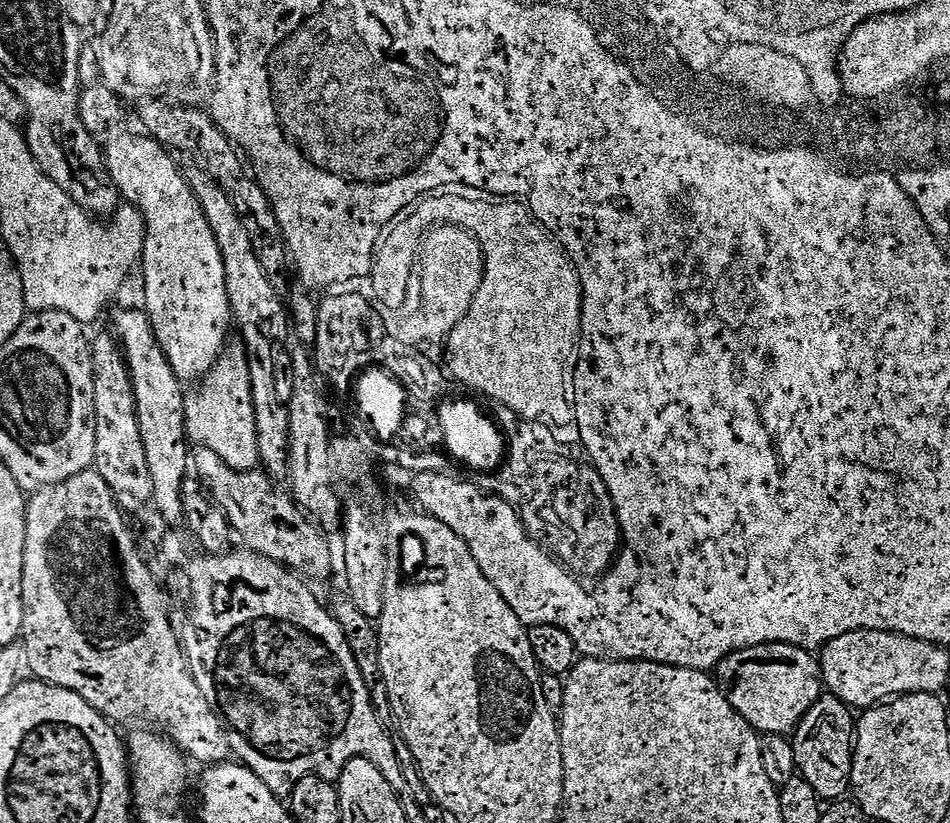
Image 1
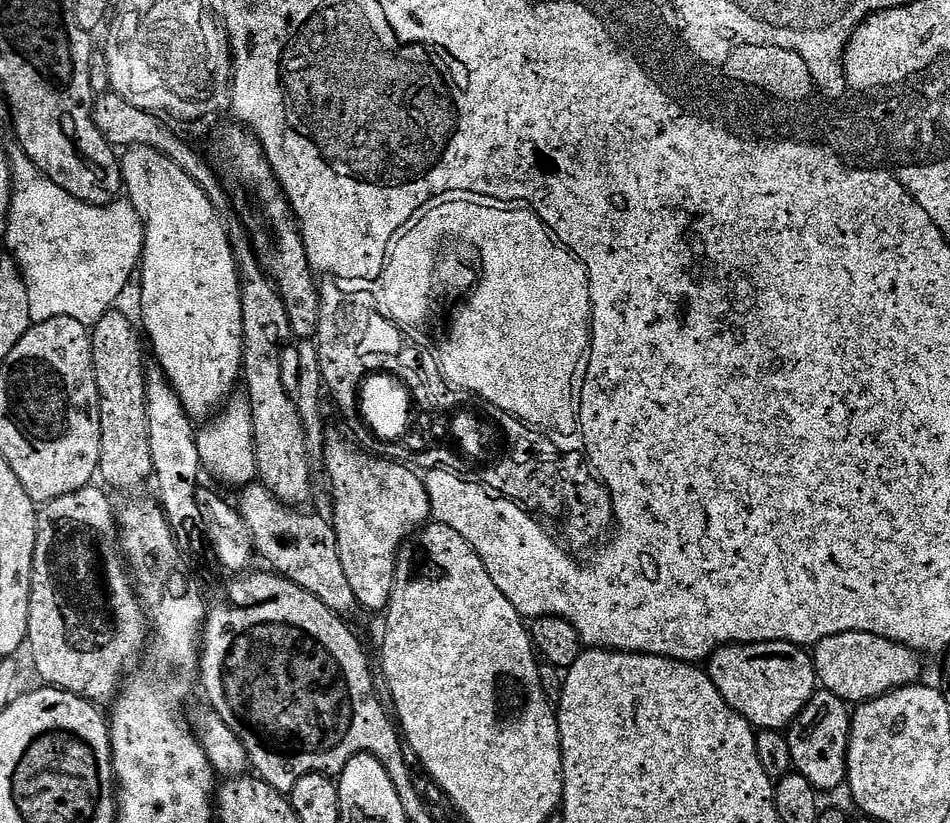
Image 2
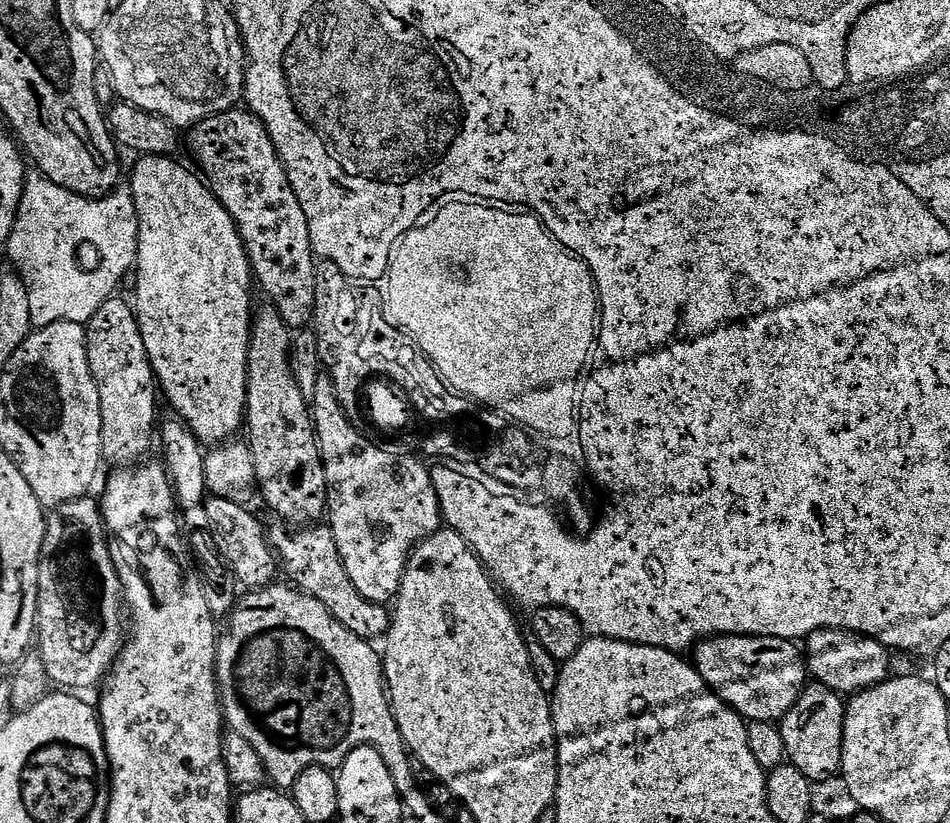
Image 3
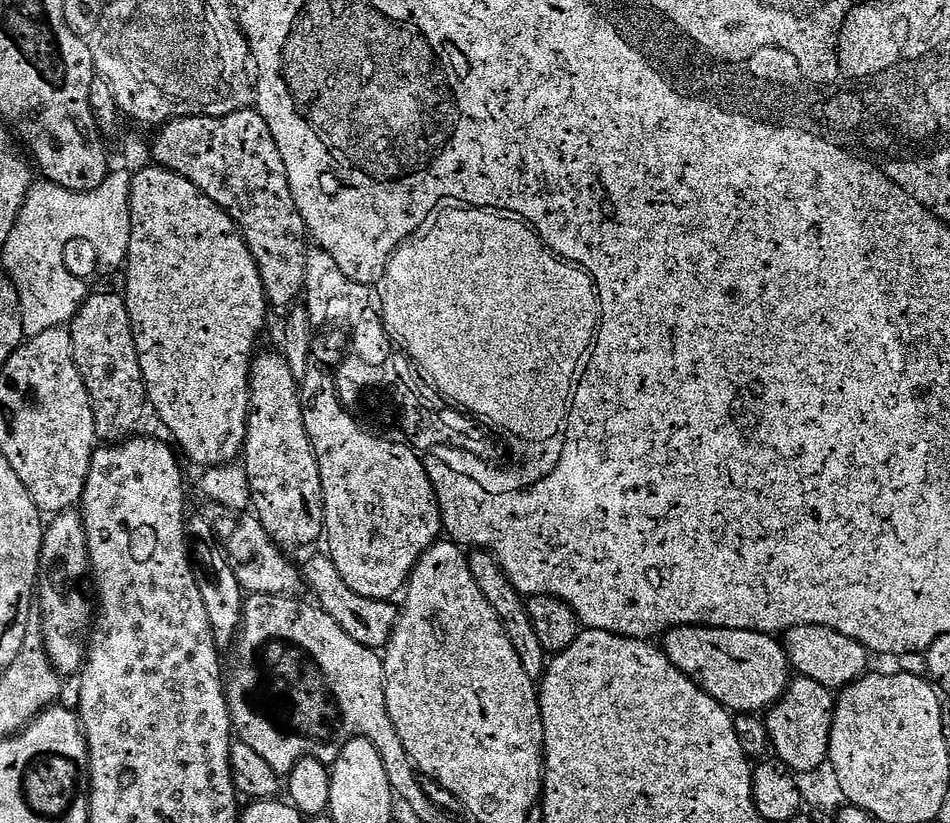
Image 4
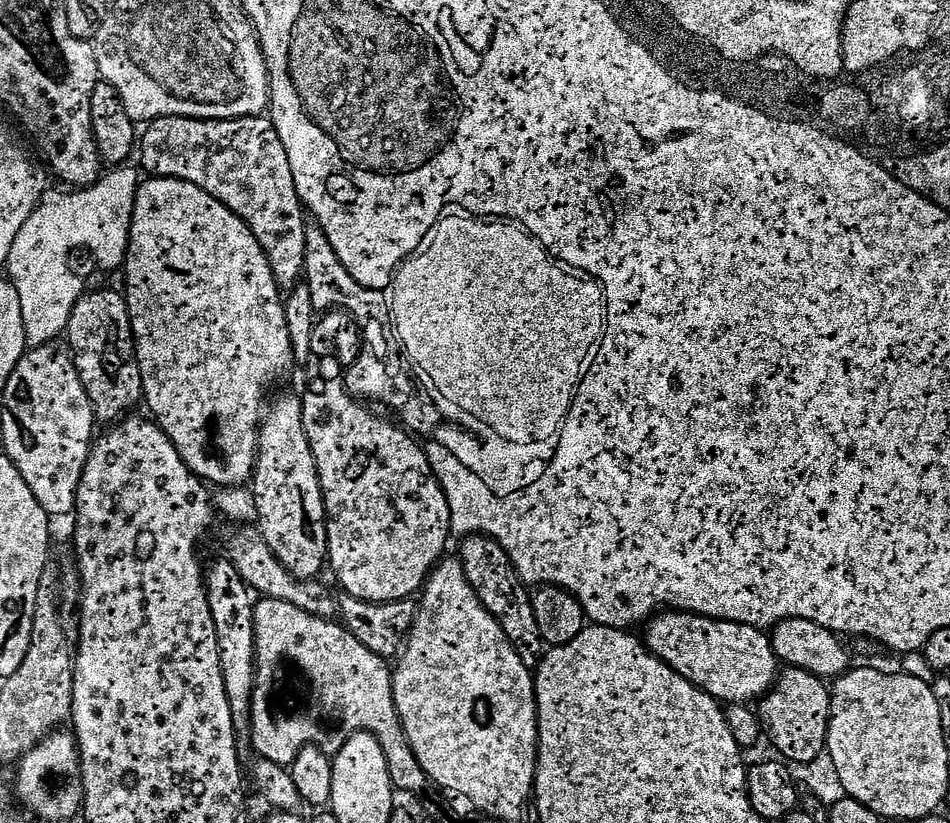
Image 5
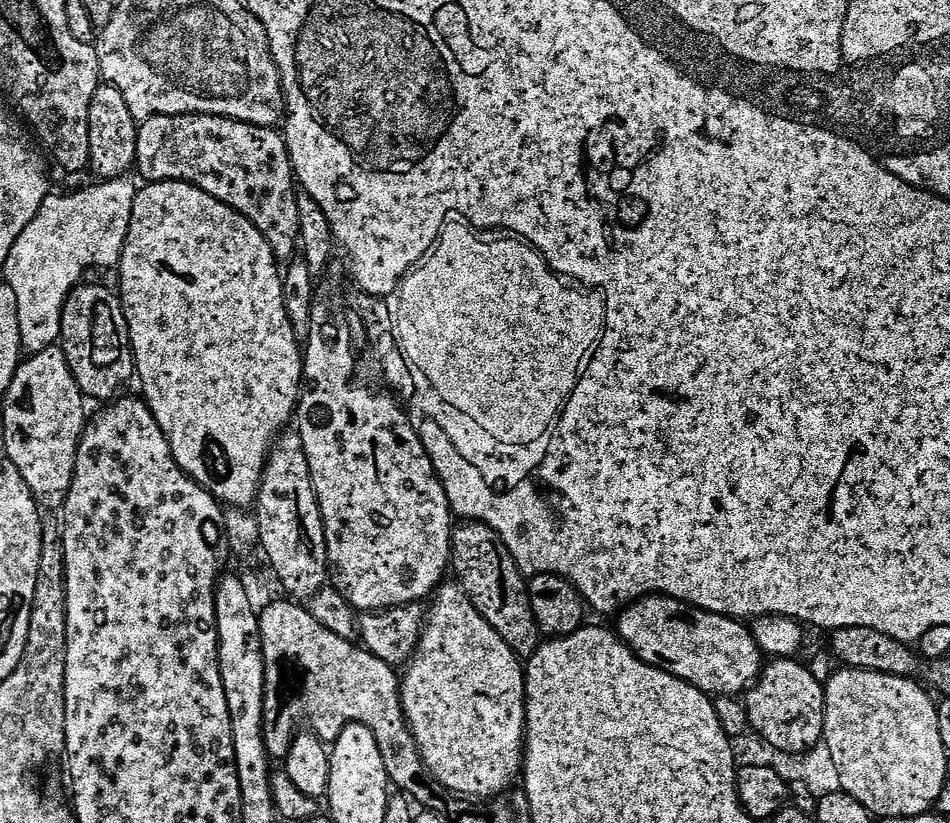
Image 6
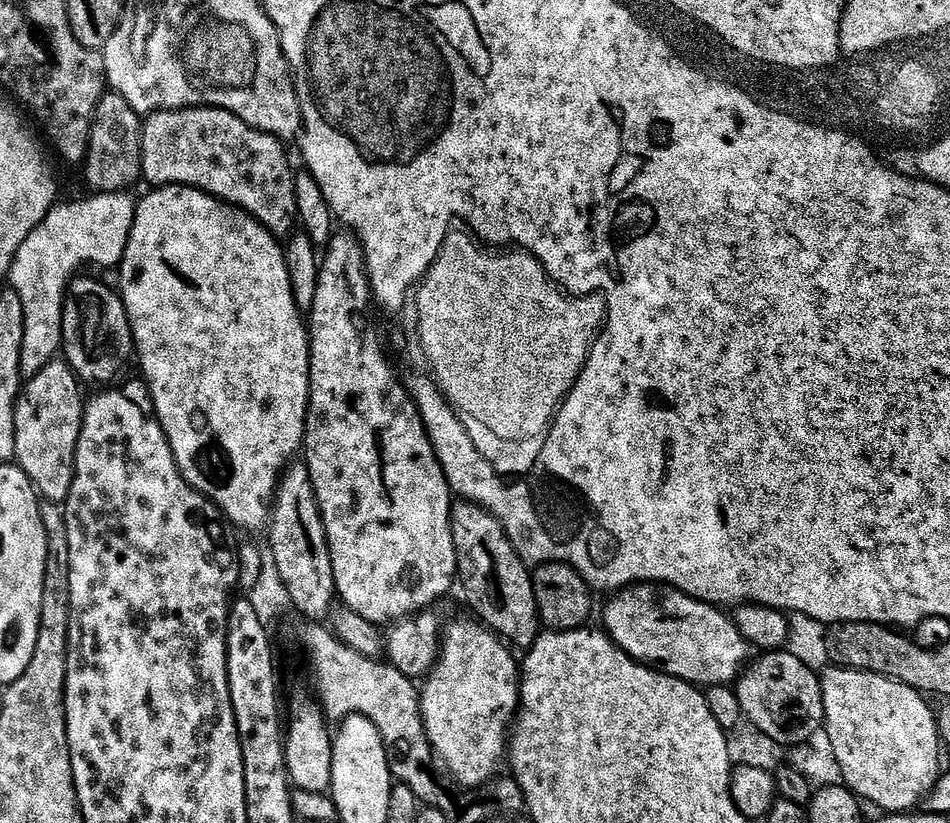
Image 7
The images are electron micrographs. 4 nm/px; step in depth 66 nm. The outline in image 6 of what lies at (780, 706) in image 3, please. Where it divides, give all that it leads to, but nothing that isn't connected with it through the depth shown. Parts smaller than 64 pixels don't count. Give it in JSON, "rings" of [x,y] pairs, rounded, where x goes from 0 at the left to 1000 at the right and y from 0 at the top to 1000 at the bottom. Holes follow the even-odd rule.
{"rings":[[[678,722],[666,728],[660,739],[652,745],[655,764],[651,772],[671,797],[675,797],[681,807],[696,812],[706,821],[729,831],[732,836],[746,843],[772,846],[782,842],[792,835],[796,823],[802,815],[802,793],[792,773],[791,762],[778,752],[761,748],[755,744],[745,744],[742,739],[732,739],[721,729],[712,729],[708,724],[698,722]]]}

